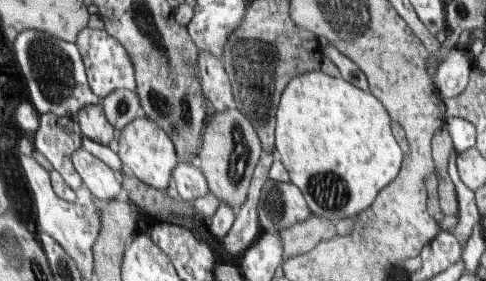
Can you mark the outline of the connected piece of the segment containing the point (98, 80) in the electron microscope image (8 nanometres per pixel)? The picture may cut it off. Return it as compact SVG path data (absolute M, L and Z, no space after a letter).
M83 29L79 33L76 43L83 55L90 87L95 95L101 96L101 101L115 90L137 89L136 70L127 48L122 47L122 44L105 29Z

